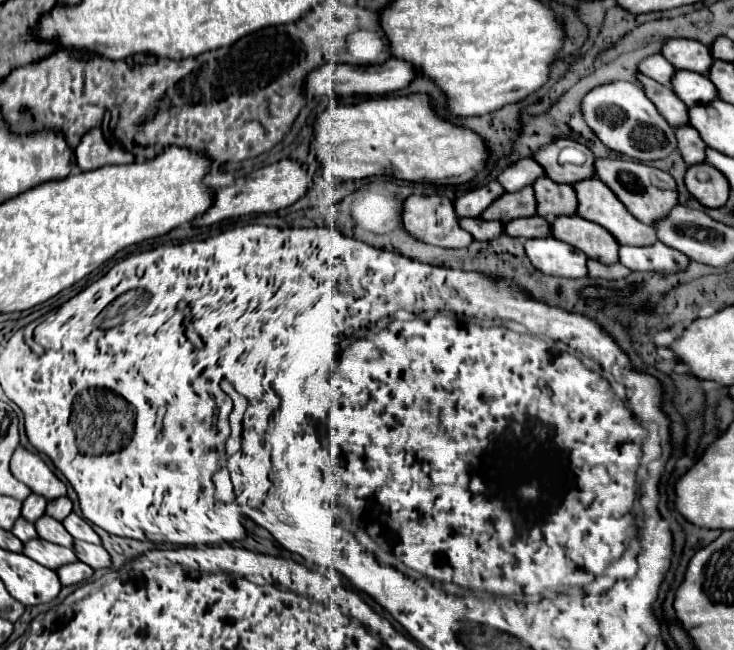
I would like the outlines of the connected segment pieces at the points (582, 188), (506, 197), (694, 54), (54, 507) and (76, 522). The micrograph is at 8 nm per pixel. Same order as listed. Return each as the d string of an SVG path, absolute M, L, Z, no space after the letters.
M590 178L586 182L578 182L574 184L576 194L578 194L578 214L590 222L600 224L602 228L606 228L620 244L628 244L628 246L650 246L652 242L658 242L658 236L654 232L652 226L646 226L642 222L638 222L628 210L626 206L618 200L618 196L598 178Z
M526 186L524 190L518 190L514 194L506 192L502 194L502 198L498 198L498 202L492 202L488 206L486 212L482 212L482 218L488 220L500 220L500 222L510 222L514 218L526 218L526 216L534 216L538 208L536 196L532 186Z
M674 38L668 40L662 48L662 56L672 62L678 70L692 70L698 74L708 74L714 62L712 52L698 40Z
M68 496L64 498L58 498L58 500L50 500L48 502L48 508L46 508L46 514L56 518L56 520L64 520L68 514L72 512L72 500Z
M72 512L64 522L64 528L70 532L70 536L74 540L84 540L84 542L90 542L90 544L100 544L100 538L98 534L92 530L92 526L82 518L78 516L76 512Z

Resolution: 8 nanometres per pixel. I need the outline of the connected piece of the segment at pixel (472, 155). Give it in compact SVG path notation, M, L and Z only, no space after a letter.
M408 94L398 98L370 98L352 106L328 108L318 116L312 150L322 162L326 172L332 172L342 180L360 180L368 176L392 176L408 182L432 182L432 184L464 184L476 178L486 160L490 158L488 142L474 130L456 126L438 116L426 94Z

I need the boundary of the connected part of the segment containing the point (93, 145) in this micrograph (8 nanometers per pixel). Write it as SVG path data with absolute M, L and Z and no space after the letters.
M102 126L88 130L80 144L76 146L76 160L80 170L92 170L92 168L102 168L106 164L128 164L134 162L134 156L122 148L110 148L106 140L102 138Z

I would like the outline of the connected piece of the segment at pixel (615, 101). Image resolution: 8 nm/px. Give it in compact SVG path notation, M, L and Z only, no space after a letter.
M610 82L592 88L582 100L582 112L586 124L594 130L594 134L614 152L626 154L634 160L662 160L668 158L678 148L676 128L662 118L652 100L644 94L644 90L630 82Z

